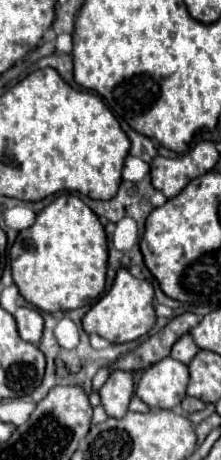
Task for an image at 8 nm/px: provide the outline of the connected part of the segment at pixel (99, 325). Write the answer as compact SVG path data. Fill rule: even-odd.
M120 269L112 289L98 299L98 303L84 315L82 327L86 333L98 333L112 343L128 343L146 335L156 323L154 313L154 287L146 279L136 279L128 269Z

